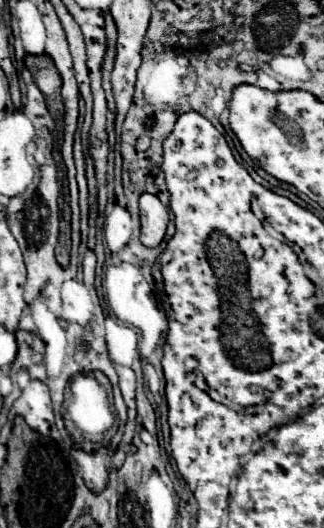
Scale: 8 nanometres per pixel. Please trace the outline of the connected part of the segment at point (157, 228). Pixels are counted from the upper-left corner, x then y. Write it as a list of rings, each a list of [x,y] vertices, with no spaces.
[[[141,194],[139,214],[141,214],[141,242],[145,246],[159,246],[169,224],[169,210],[159,202],[157,196]]]

